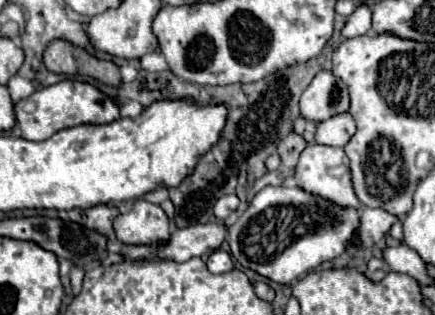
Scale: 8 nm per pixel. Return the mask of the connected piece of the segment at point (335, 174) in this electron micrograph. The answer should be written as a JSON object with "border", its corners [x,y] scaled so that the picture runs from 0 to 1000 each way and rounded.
{"border":[[[706,457],[697,489],[687,495],[687,514],[678,527],[678,578],[692,603],[724,616],[733,629],[747,629],[756,641],[770,641],[775,654],[807,654],[830,660],[830,641],[816,629],[811,590],[807,590],[807,540],[802,540],[802,502],[789,483],[789,470],[770,463],[743,463],[743,457]]]}

